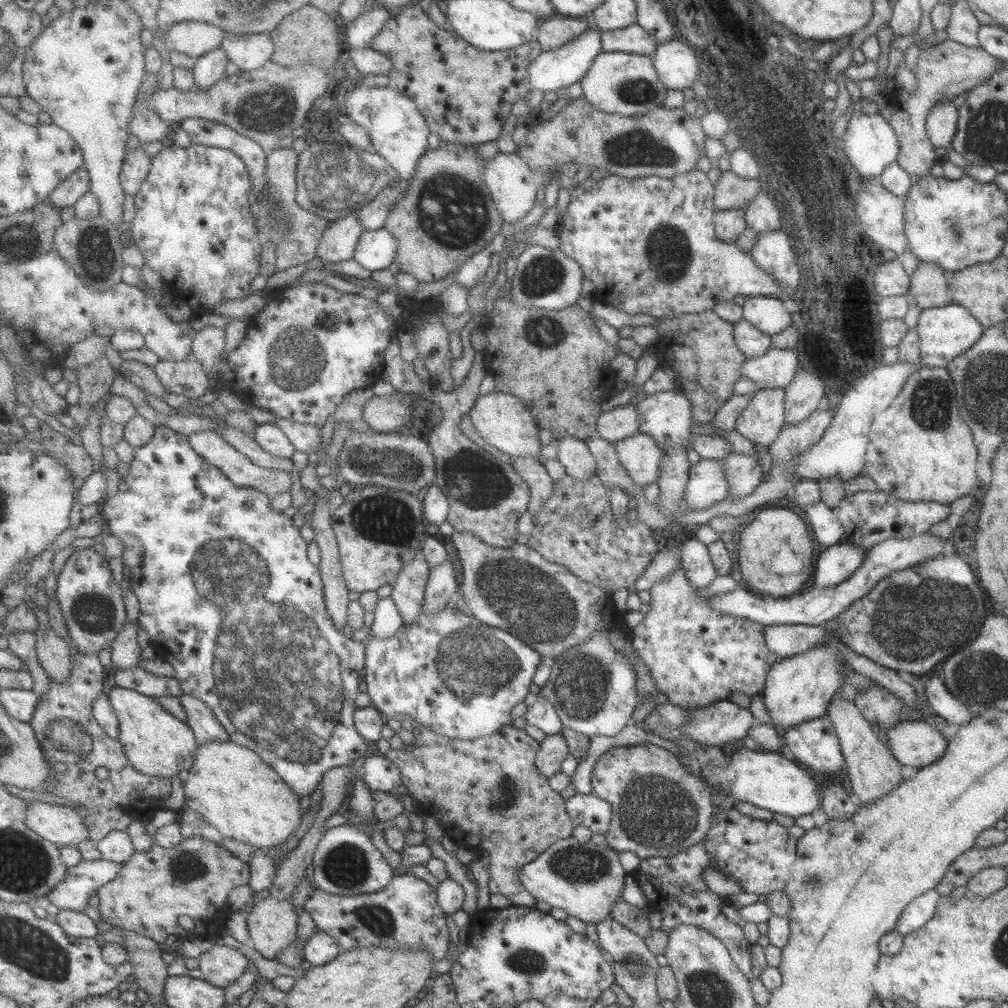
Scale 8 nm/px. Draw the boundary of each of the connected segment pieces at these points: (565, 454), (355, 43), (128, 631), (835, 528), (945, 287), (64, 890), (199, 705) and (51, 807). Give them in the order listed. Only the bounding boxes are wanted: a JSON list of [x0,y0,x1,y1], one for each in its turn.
[[560,436,597,480],[344,4,396,49],[114,622,142,670],[804,500,843,549],[910,263,952,310],[45,860,122,910],[181,692,233,746],[27,796,91,848]]

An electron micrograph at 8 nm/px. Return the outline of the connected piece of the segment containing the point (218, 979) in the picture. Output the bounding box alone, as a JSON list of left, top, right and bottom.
[200,943,252,989]

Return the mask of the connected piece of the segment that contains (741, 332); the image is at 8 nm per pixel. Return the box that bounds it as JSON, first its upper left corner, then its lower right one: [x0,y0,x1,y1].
[734,319,773,358]

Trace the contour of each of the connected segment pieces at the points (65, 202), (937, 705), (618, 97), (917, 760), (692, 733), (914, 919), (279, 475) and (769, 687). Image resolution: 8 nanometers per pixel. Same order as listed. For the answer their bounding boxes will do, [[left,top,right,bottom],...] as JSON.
[[47,167,92,208],[923,676,976,727],[581,51,667,117],[885,720,948,768],[682,699,756,746],[897,889,941,936],[190,430,294,497],[761,646,848,732]]

